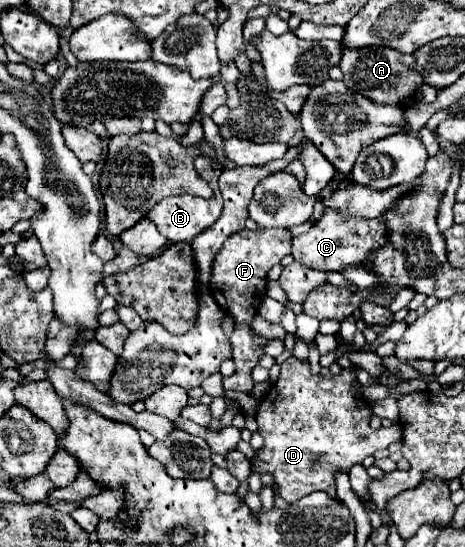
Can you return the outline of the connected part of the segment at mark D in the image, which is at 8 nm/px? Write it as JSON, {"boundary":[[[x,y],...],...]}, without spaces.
{"boundary":[[[290,357],[281,364],[280,377],[270,387],[266,397],[260,401],[258,407],[258,433],[264,437],[264,447],[258,451],[256,459],[252,461],[252,467],[258,473],[274,473],[274,479],[278,483],[278,493],[288,503],[296,503],[302,497],[306,497],[310,491],[326,491],[330,497],[336,497],[336,485],[334,485],[334,473],[336,471],[348,471],[352,465],[362,463],[368,455],[374,455],[378,449],[386,449],[390,443],[400,441],[398,429],[388,429],[388,433],[382,433],[382,429],[372,431],[368,421],[372,415],[372,409],[366,401],[356,399],[354,387],[358,387],[356,377],[352,371],[342,369],[340,375],[332,375],[330,379],[322,375],[314,375],[306,361],[298,361],[296,357]]]}

